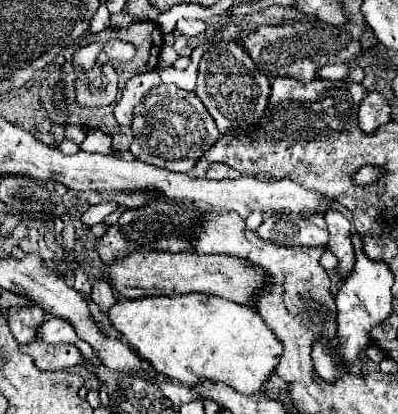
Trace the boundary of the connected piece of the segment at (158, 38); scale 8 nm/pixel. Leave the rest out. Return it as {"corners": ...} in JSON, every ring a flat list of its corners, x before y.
{"corners":[[141,21,141,23,133,23,127,29,103,29,101,33,95,35,83,35,83,43,93,43,93,41,109,41,113,37,125,39,129,43,133,43,137,47,137,55,133,61,129,63,121,63,117,65,117,75,119,75,119,91,125,87,125,81,131,79,133,75,145,73,145,71,153,71,157,67,159,61,159,51,163,45,163,33,159,29,157,23,153,21]]}

